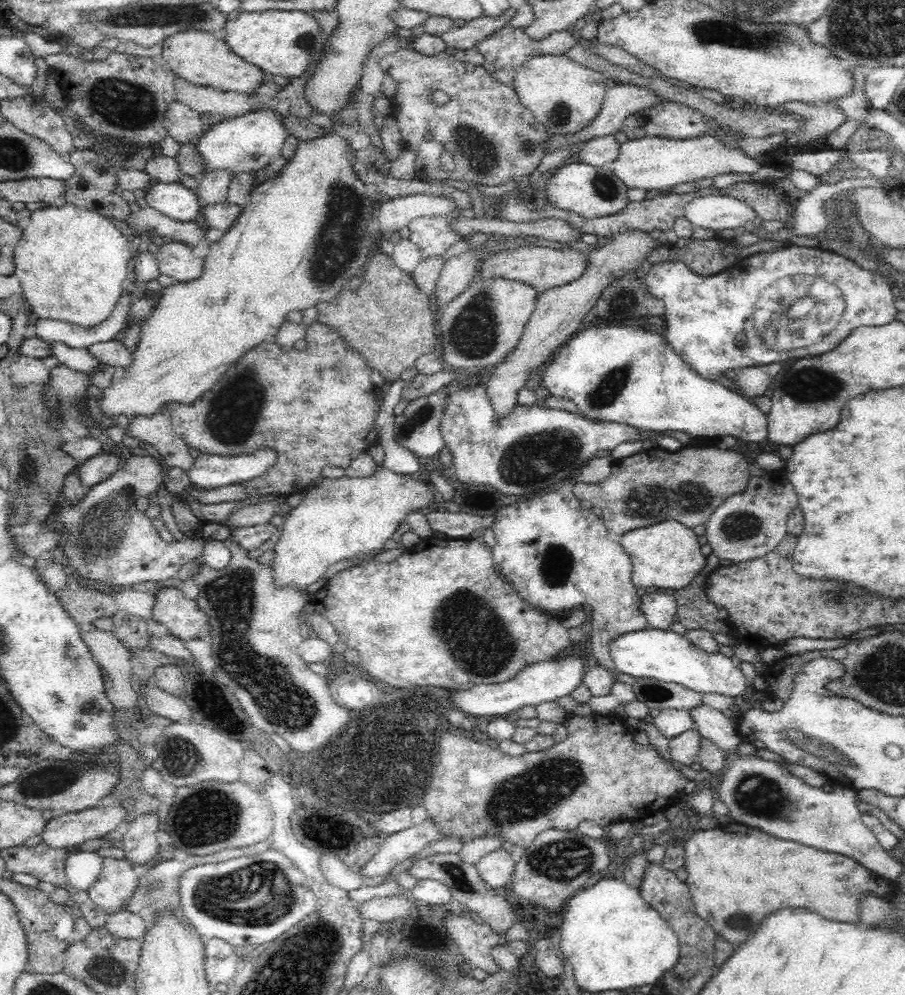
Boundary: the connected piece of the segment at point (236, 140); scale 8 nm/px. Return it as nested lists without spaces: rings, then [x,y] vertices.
[[[273,110],[247,113],[237,118],[206,126],[195,146],[204,163],[204,174],[214,171],[230,171],[230,178],[242,173],[255,173],[270,166],[282,151],[289,136],[282,125],[281,114]]]

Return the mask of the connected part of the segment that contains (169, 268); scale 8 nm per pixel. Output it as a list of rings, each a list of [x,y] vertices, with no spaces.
[[[173,241],[159,243],[155,259],[159,274],[170,276],[174,282],[187,283],[196,280],[202,272],[204,258],[194,255],[192,247]]]

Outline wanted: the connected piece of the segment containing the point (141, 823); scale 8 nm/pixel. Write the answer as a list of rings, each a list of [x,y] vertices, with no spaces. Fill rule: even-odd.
[[[154,813],[140,815],[131,822],[121,842],[124,859],[134,868],[153,865],[157,861],[159,844],[156,833],[159,829],[158,817]]]

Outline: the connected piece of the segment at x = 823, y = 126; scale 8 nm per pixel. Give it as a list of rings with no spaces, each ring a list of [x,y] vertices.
[[[786,102],[784,110],[802,119],[801,128],[787,136],[787,146],[805,145],[821,139],[844,122],[844,113],[831,104]]]

